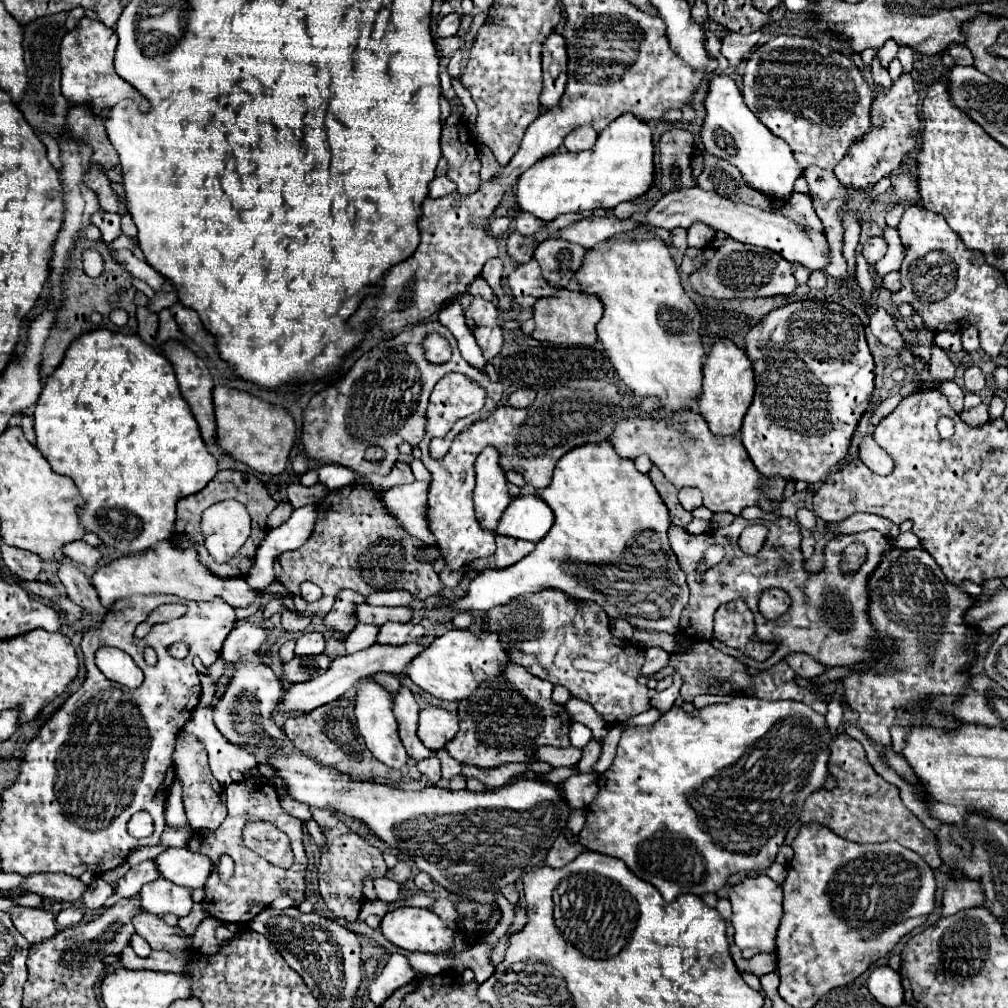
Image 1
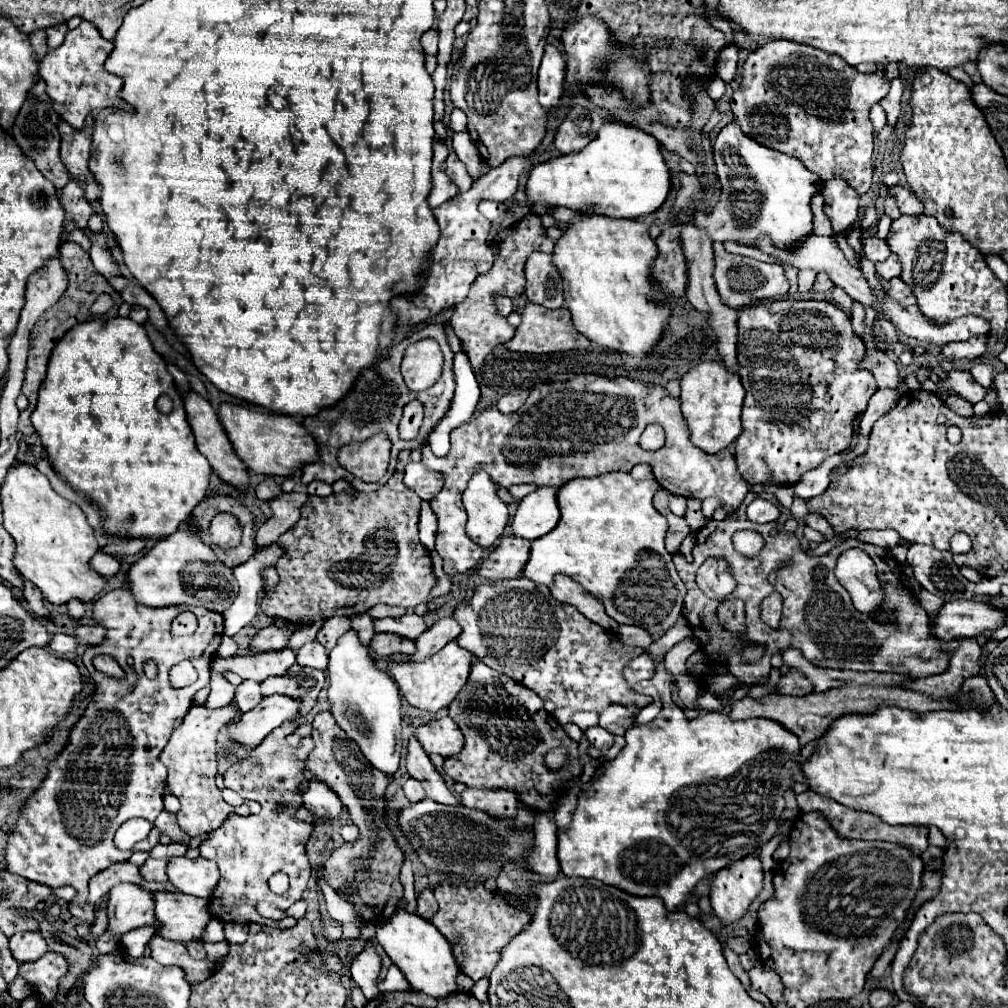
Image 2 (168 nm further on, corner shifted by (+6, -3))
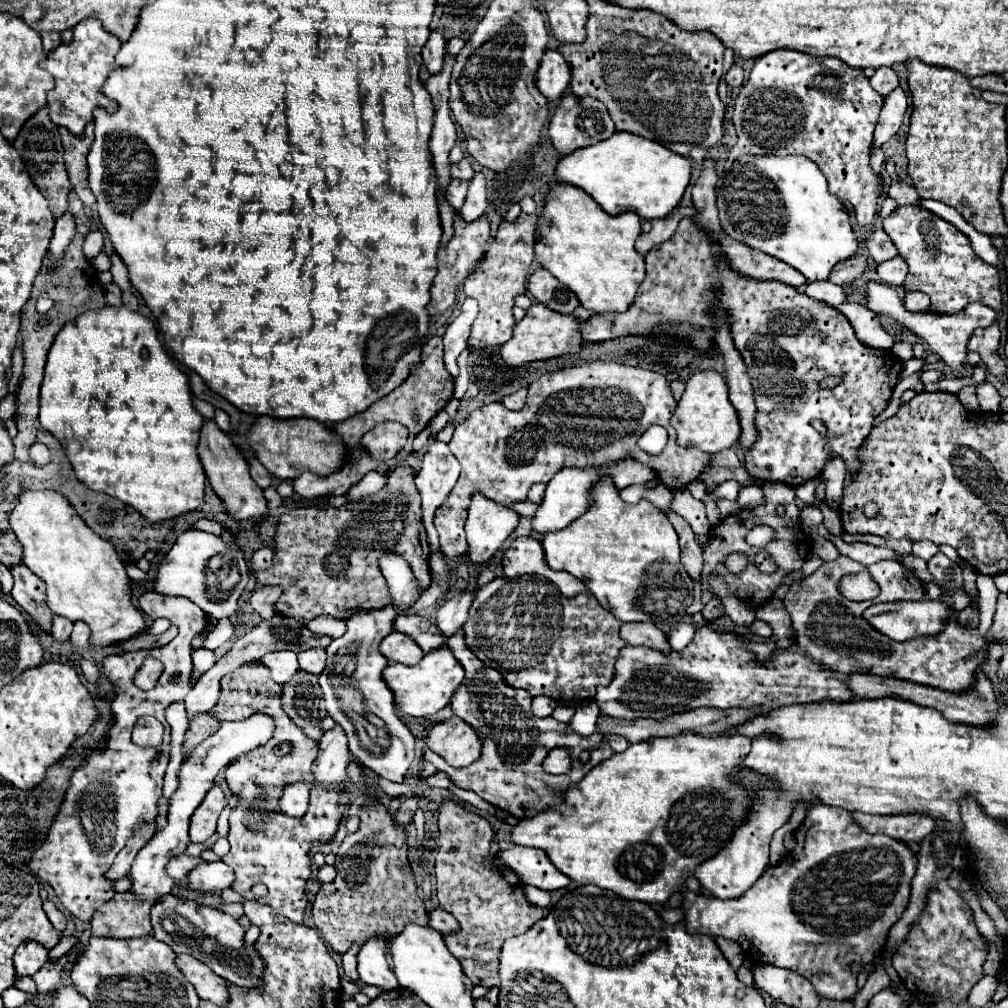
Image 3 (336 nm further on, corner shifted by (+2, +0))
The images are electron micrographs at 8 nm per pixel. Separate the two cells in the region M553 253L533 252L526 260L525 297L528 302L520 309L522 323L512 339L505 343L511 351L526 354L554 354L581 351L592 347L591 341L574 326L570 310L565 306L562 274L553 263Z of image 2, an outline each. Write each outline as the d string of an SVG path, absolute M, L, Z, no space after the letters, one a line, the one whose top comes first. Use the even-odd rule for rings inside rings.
M533 252L525 266L525 297L547 309L565 306L562 274L553 260L553 253Z
M528 301L520 309L522 323L515 329L512 339L505 343L511 351L526 354L554 354L557 352L581 351L592 347L591 341L574 326L572 315L567 306L547 309L538 303Z

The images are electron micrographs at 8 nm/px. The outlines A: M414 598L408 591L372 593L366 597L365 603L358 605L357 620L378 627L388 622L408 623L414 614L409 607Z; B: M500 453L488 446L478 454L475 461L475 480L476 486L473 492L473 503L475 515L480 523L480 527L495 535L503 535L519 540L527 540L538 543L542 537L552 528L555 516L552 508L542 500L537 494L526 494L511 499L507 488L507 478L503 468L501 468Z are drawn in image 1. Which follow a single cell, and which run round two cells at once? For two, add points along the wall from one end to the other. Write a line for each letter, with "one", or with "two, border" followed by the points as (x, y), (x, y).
A: two, border (365, 603), (376, 606), (403, 605), (409, 607)
B: two, border (511, 499), (510, 503), (501, 513), (499, 522), (494, 530), (495, 532)

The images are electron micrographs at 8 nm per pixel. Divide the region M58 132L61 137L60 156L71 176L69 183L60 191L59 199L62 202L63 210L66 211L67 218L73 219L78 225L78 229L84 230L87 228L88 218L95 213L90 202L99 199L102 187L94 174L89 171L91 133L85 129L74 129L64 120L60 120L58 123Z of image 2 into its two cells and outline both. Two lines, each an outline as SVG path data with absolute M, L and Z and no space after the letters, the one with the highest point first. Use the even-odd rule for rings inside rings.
M64 120L58 123L58 132L61 137L60 156L71 178L84 186L88 201L98 200L102 185L89 171L91 133L85 129L74 129Z
M70 178L69 183L60 191L59 199L67 218L73 219L78 229L87 228L88 218L95 212L91 201L86 199L84 186L77 179Z

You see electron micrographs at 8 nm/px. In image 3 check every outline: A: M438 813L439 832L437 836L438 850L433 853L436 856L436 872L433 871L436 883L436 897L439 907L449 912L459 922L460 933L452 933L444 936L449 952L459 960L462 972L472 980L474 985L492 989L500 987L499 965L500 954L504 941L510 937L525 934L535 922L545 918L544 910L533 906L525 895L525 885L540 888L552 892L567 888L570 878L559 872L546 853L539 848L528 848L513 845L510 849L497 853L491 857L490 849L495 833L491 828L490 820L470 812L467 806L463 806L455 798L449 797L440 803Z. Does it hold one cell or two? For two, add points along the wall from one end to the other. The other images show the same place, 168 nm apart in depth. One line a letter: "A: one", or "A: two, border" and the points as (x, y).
A: two, border (495, 856), (506, 864), (525, 884)

